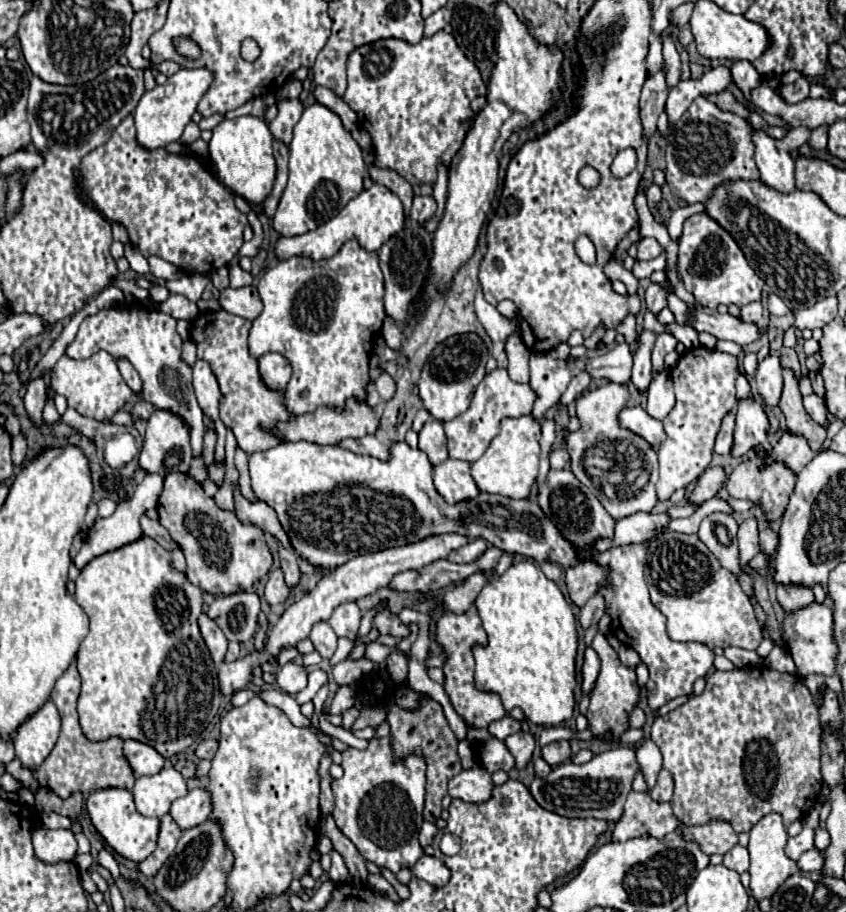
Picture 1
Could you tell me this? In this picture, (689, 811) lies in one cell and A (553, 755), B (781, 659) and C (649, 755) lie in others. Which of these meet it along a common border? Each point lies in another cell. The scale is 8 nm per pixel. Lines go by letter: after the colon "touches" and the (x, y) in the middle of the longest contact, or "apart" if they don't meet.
A: apart
B: touches (780, 670)
C: touches (659, 750)

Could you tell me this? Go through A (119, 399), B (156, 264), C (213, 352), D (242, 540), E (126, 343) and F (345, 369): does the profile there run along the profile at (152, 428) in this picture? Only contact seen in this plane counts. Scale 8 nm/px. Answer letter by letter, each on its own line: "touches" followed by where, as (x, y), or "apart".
A: apart
B: apart
C: apart
D: touches (175, 472)
E: touches (184, 423)
F: apart

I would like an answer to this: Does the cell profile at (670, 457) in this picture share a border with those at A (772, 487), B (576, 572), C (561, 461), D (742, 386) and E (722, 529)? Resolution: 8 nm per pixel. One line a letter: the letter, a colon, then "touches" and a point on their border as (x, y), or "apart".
A: apart
B: apart
C: apart
D: touches (735, 387)
E: apart

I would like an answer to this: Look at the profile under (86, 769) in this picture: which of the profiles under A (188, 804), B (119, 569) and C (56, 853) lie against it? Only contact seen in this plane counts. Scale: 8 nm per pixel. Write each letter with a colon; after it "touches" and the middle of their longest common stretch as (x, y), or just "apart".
A: apart
B: touches (78, 714)
C: apart

